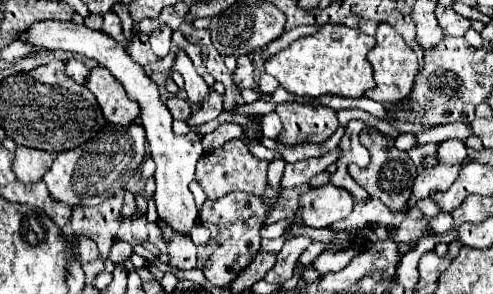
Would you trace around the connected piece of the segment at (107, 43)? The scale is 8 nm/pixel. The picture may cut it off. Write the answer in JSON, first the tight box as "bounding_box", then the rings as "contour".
{"bounding_box":[21,21,203,233],"contour":[[[73,21],[35,23],[35,27],[31,27],[31,31],[21,35],[21,39],[33,43],[37,49],[49,49],[49,51],[61,49],[61,51],[73,51],[73,53],[85,55],[89,59],[97,59],[99,65],[107,67],[123,83],[127,97],[137,101],[141,107],[139,121],[147,131],[149,151],[151,151],[153,161],[157,163],[155,203],[157,203],[159,219],[179,233],[189,233],[189,229],[193,227],[193,221],[197,217],[197,209],[195,209],[193,195],[189,191],[189,183],[193,181],[195,163],[199,159],[199,153],[203,153],[203,145],[201,145],[201,137],[197,133],[189,133],[185,137],[179,137],[173,133],[173,129],[171,129],[173,117],[171,117],[171,111],[165,107],[165,103],[159,99],[157,83],[143,71],[143,67],[137,61],[133,61],[129,57],[127,49],[119,41],[115,41],[111,35],[89,29],[85,25],[75,25]]]}

